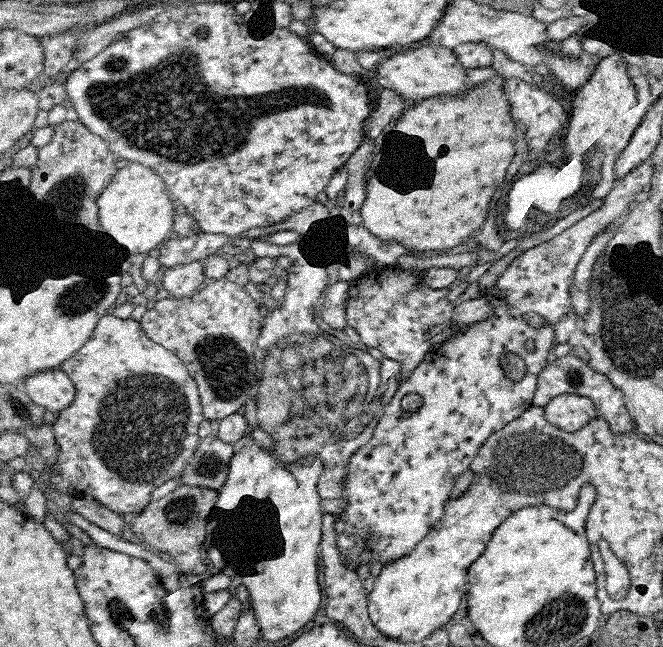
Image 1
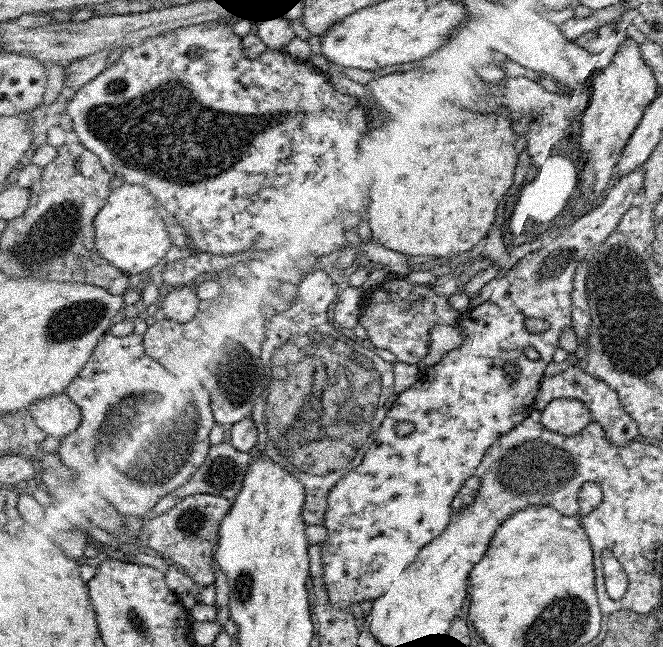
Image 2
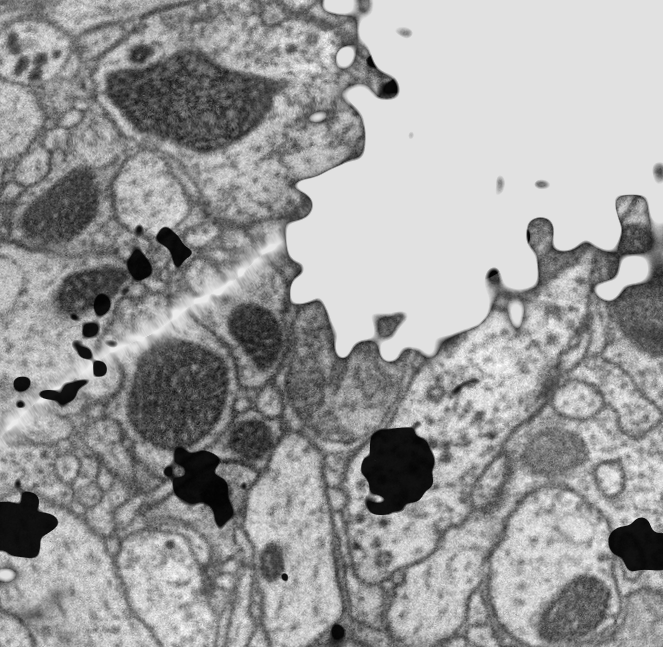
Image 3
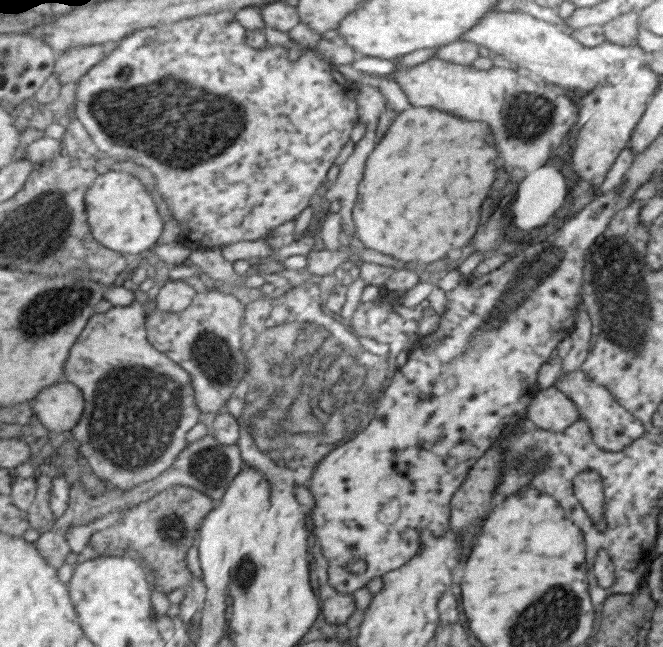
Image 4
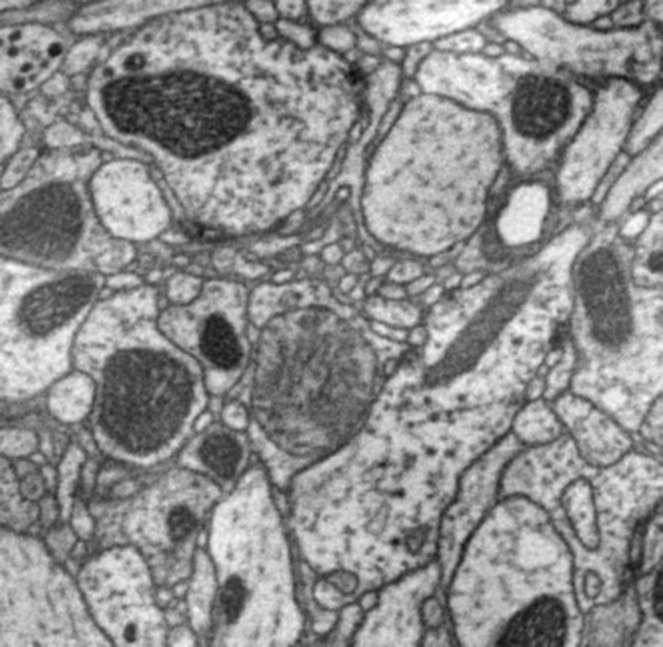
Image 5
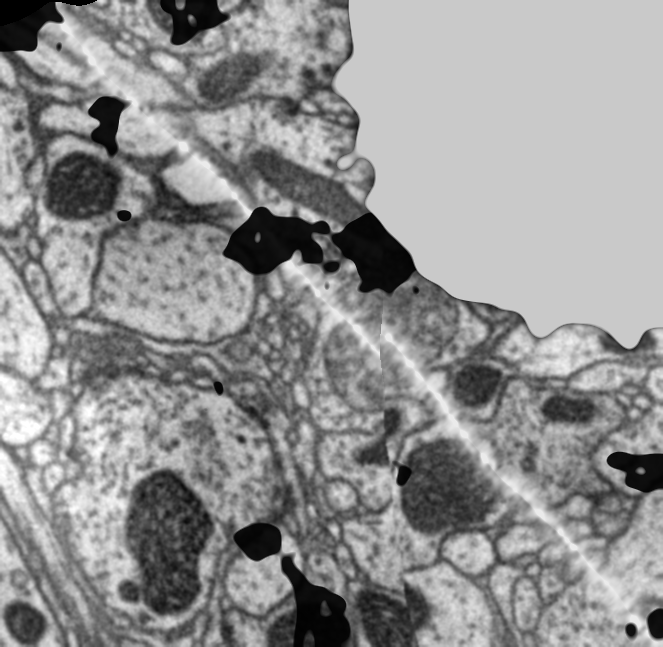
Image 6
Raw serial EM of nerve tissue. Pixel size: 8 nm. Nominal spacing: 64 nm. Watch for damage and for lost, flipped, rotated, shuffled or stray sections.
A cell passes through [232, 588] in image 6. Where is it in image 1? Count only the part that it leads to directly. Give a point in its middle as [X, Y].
[137, 210]

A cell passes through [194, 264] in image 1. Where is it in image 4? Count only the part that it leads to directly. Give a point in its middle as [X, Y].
[175, 297]

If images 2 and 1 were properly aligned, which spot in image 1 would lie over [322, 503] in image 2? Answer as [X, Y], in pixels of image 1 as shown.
[331, 475]

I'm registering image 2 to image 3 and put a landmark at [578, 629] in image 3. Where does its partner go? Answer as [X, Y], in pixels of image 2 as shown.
[557, 645]

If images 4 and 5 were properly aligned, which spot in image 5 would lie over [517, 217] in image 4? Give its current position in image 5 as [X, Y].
[506, 230]

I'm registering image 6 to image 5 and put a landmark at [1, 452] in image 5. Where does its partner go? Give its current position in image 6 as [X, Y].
[536, 610]

